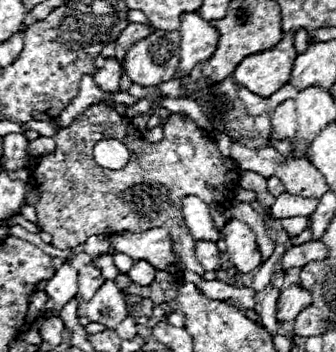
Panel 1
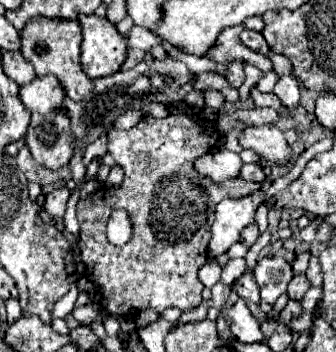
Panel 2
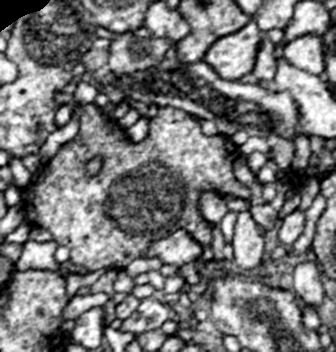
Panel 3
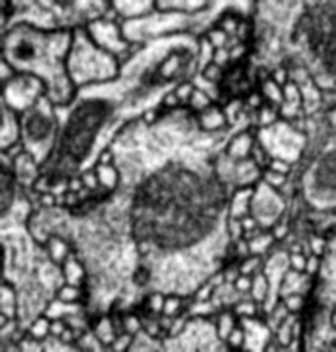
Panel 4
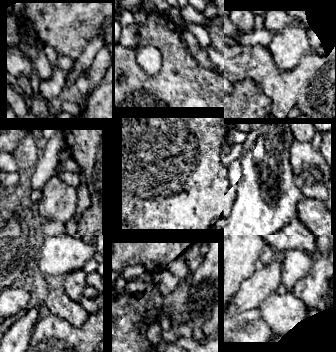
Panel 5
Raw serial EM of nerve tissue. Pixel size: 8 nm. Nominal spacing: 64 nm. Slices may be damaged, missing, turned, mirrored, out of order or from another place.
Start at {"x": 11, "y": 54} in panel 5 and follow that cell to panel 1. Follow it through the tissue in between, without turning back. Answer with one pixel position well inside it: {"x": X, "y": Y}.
{"x": 62, "y": 288}

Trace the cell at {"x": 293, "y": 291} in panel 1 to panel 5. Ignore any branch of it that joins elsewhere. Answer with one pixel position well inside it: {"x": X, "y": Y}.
{"x": 8, "y": 301}

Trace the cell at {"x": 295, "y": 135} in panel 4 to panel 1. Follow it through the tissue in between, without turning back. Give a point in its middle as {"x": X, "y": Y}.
{"x": 244, "y": 255}

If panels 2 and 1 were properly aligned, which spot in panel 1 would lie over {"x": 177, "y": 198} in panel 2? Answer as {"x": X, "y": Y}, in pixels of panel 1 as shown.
{"x": 156, "y": 192}

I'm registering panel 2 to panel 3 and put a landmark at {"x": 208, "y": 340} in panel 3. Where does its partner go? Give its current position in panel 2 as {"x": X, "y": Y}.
{"x": 326, "y": 234}

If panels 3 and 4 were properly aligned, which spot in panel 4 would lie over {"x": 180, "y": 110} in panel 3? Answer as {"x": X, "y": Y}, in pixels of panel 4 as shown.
{"x": 115, "y": 132}

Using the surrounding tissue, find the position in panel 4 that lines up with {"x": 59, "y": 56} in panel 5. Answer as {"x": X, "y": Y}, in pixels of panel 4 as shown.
{"x": 217, "y": 328}

